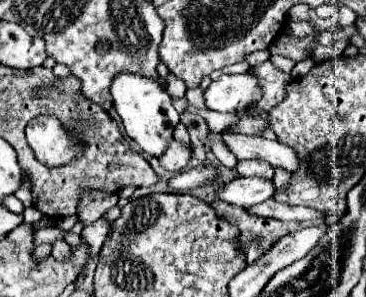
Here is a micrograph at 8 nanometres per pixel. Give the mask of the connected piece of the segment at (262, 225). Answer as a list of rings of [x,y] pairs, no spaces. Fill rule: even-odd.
[[[213,202],[211,208],[215,210],[215,214],[219,218],[223,218],[229,224],[239,228],[241,236],[237,238],[237,242],[241,244],[247,264],[257,262],[283,236],[287,236],[299,228],[317,226],[323,222],[321,218],[311,220],[311,222],[281,222],[281,220],[273,220],[273,218],[261,218],[261,216],[249,214],[247,210],[239,210],[237,206],[225,204],[225,202]]]

